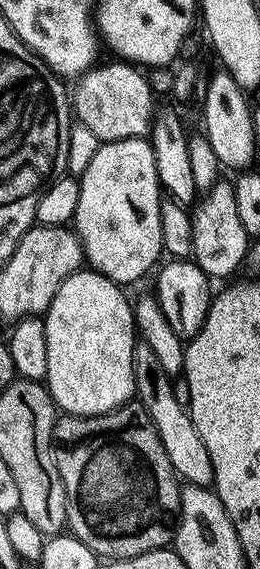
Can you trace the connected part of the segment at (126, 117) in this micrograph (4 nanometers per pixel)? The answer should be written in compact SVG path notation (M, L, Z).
M125 60L113 61L107 66L95 65L77 79L77 86L72 90L75 117L81 125L92 128L102 144L125 138L146 138L156 117L150 82L139 67Z

